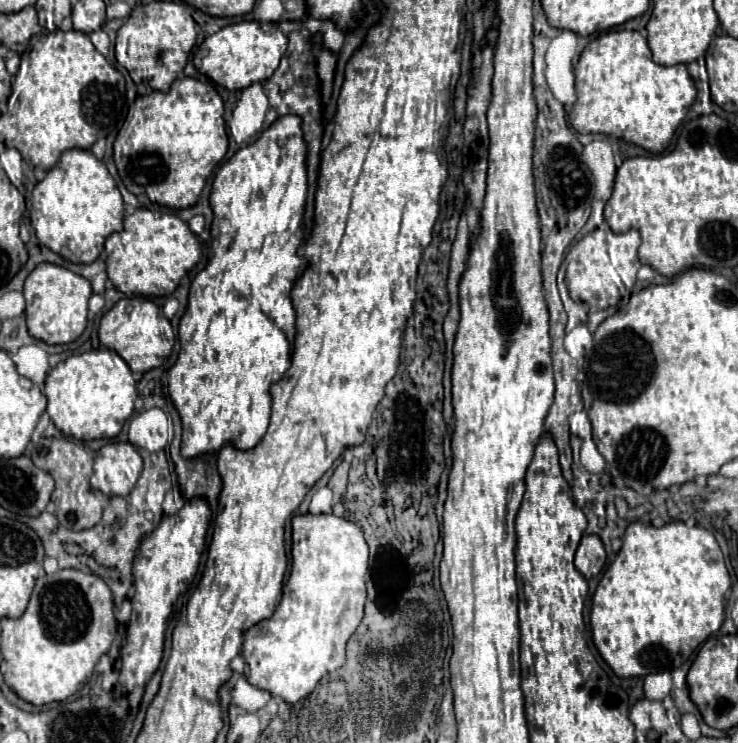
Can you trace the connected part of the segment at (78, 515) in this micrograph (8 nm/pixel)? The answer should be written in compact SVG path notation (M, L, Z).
M41 438L37 442L35 452L33 452L31 458L33 458L37 468L43 468L55 480L55 492L53 492L51 500L57 506L55 514L57 514L61 526L71 528L71 530L93 528L101 520L103 504L99 502L93 488L89 486L91 464L93 464L91 454L81 444L75 444L75 442L67 440L67 438Z

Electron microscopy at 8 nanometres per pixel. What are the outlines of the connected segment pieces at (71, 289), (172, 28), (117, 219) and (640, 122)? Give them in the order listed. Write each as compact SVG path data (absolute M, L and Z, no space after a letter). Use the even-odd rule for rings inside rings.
M43 262L39 264L25 280L23 288L27 308L27 328L29 334L37 340L43 340L45 344L67 344L81 336L81 332L87 326L87 300L91 298L91 284L79 274L73 274L71 270Z
M149 2L149 4L139 4L133 8L131 16L127 22L119 28L117 32L117 42L115 42L115 58L117 62L129 72L135 84L147 84L153 90L167 92L167 88L173 84L175 78L183 74L183 68L187 64L187 58L195 46L197 40L197 26L195 20L191 18L187 4L183 2Z
M65 150L31 194L30 224L41 244L71 262L93 262L109 234L123 228L123 198L105 164L89 150Z
M611 30L591 40L579 56L575 66L575 90L577 102L573 104L571 124L581 134L613 134L627 142L633 142L653 154L661 154L667 150L679 122L685 118L687 110L695 102L697 90L687 72L685 64L675 66L659 66L651 60L651 50L647 46L647 38L643 38L635 30Z

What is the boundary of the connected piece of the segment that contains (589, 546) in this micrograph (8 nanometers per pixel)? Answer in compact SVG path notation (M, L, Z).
M591 534L591 536L583 536L577 554L575 554L575 568L587 578L591 580L593 576L597 576L605 566L605 548L599 536Z

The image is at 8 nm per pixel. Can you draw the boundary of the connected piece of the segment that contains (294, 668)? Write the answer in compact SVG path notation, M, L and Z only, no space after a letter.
M297 514L291 526L293 568L283 588L281 602L269 620L263 620L247 630L241 652L245 658L245 678L259 688L267 688L273 696L281 696L289 704L309 696L325 674L343 666L345 644L363 620L369 574L369 546L363 530L355 522L335 514Z

